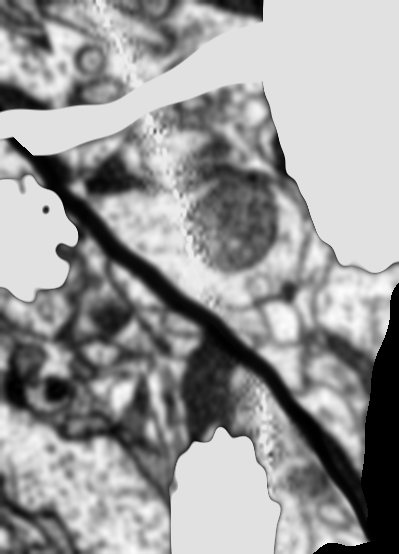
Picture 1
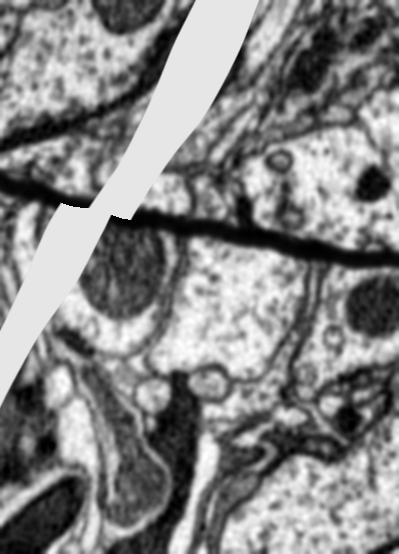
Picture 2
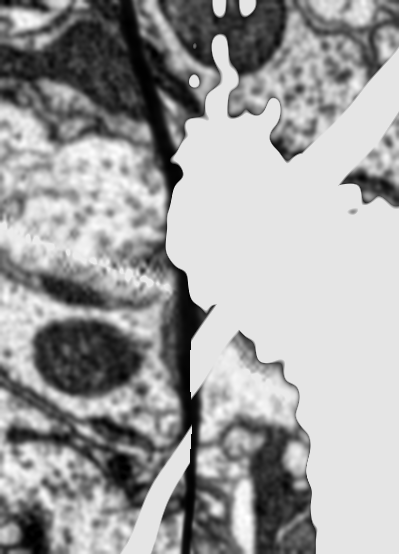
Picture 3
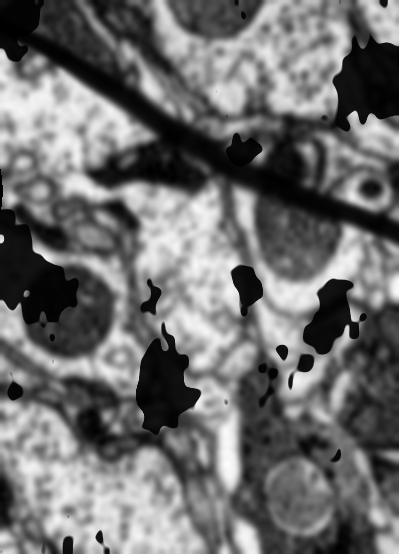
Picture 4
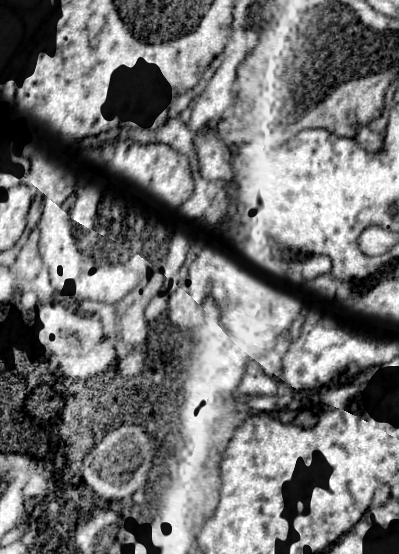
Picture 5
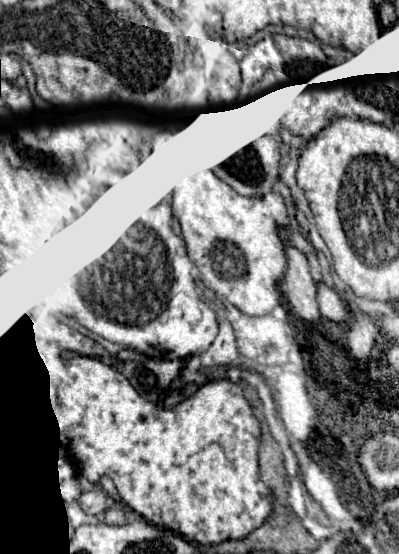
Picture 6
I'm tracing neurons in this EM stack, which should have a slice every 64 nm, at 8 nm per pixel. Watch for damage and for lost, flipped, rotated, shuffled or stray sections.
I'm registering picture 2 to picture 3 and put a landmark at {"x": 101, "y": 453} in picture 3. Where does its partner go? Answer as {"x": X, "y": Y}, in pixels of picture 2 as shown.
{"x": 368, "y": 405}

